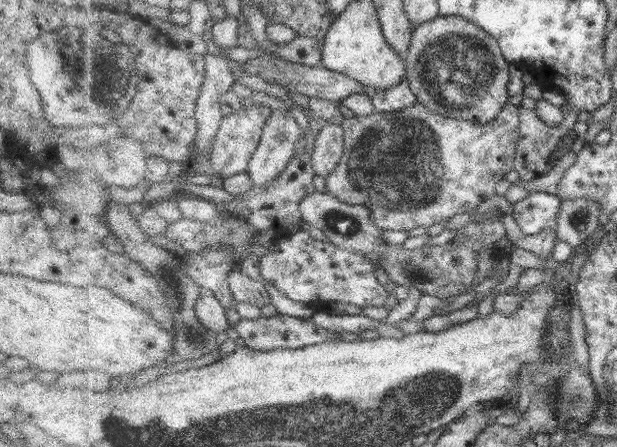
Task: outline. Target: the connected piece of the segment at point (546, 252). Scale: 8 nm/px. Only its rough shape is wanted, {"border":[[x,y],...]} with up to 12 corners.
{"border":[[501,214],[512,245],[538,256],[552,258],[560,241],[552,229],[528,236],[522,233],[512,215]]}

